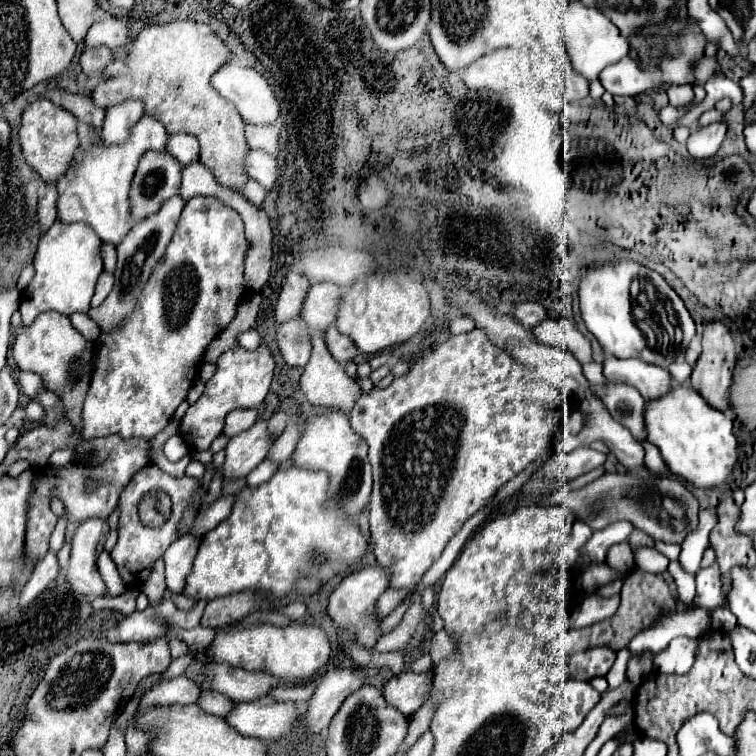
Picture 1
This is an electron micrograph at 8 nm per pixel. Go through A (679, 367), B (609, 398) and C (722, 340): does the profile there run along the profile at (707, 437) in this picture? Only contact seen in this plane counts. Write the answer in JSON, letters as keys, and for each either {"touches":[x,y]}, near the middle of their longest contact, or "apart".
{"A":{"touches":[680,383]},"B":{"touches":[645,423]},"C":{"touches":[705,400]}}

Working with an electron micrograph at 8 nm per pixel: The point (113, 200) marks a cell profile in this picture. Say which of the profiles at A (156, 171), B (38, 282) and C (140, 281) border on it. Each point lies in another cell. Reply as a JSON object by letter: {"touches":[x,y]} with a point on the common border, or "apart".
{"A":{"touches":[133,178]},"B":{"touches":[83,223]},"C":{"touches":[126,235]}}

